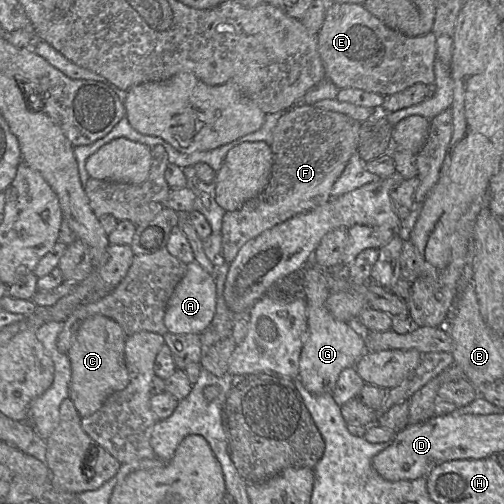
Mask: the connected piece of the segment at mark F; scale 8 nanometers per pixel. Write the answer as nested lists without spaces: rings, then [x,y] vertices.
[[[301,105],[289,108],[273,128],[273,164],[267,186],[239,209],[224,214],[221,257],[229,264],[249,240],[329,201],[335,181],[357,151],[361,122],[335,111]]]

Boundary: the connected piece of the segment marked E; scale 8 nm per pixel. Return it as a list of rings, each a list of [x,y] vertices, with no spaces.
[[[333,3],[317,37],[326,77],[339,89],[358,88],[388,96],[416,83],[435,84],[436,40],[432,31],[409,37],[384,25],[364,4]]]

